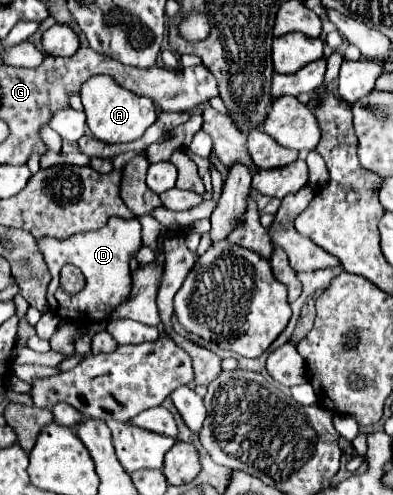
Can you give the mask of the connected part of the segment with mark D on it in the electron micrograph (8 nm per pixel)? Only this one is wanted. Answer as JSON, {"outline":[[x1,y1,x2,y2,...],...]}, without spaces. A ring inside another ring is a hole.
{"outline":[[111,217,109,223,103,229,91,231,91,233,77,233,75,237,69,237,67,241,51,241,45,237,45,241,37,241,39,249,47,261,47,267,53,275,49,283,49,309,57,313,59,317,67,321,77,323,101,323,109,319,109,313,127,301,131,291,131,275,129,275,129,259,137,255,141,249,141,225,139,219,119,219],[73,263,79,267,85,275,85,287,77,295,63,293,63,287,59,283,61,267]]}

